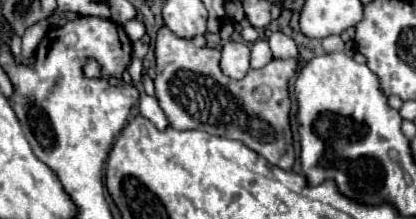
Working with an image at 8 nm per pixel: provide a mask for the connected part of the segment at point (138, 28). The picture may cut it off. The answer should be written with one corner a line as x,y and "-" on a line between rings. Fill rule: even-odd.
137,19
127,21
123,27
125,27
125,31
127,31
131,41
137,41
137,39
141,39
145,35
145,25
141,21
137,21

